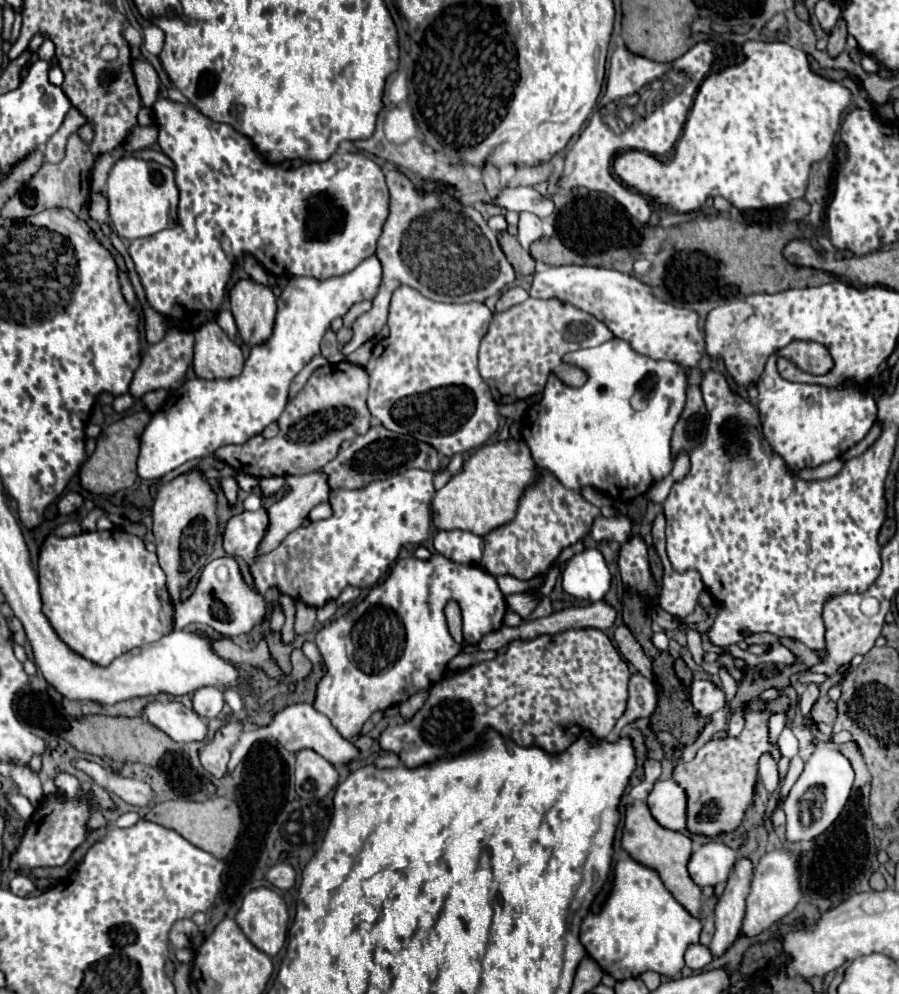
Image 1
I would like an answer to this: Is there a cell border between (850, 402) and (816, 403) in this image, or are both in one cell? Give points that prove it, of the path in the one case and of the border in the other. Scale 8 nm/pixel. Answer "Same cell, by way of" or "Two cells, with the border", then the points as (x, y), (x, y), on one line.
Same cell, by way of (819, 424)

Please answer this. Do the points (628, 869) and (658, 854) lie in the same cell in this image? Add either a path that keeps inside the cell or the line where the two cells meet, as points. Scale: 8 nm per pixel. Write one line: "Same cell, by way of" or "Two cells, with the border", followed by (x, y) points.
Two cells, with the border (625, 854), (631, 855), (643, 866), (654, 868), (659, 873), (659, 876), (661, 876), (661, 880), (663, 880), (667, 890), (695, 918), (702, 921)

